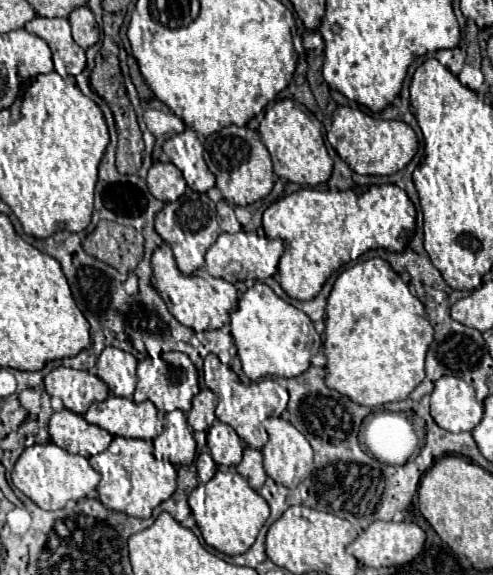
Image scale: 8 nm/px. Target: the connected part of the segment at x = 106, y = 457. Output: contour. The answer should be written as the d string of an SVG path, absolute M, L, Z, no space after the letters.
M116 436L112 444L90 458L90 466L102 476L98 484L100 502L116 512L124 512L134 518L150 518L152 510L168 500L176 490L176 468L154 454L154 446L138 438Z

